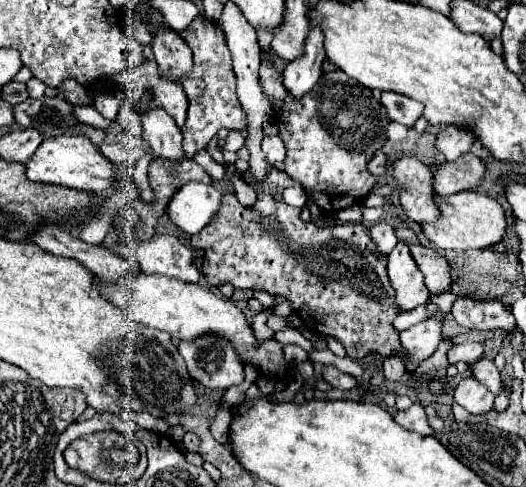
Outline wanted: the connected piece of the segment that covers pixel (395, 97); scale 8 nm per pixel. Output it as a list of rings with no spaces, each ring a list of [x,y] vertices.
[[[382,92],[382,100],[380,100],[388,112],[388,118],[392,122],[400,122],[408,128],[412,128],[412,124],[422,116],[424,106],[404,94],[396,94],[396,92]]]

